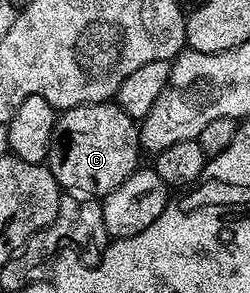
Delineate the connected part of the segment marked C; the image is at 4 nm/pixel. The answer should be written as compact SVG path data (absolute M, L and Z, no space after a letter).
M114 101L87 103L59 112L46 166L65 192L79 193L84 197L103 197L118 189L118 185L122 185L126 177L130 177L138 170L141 166L140 155L142 156L142 148L137 120L129 117Z

